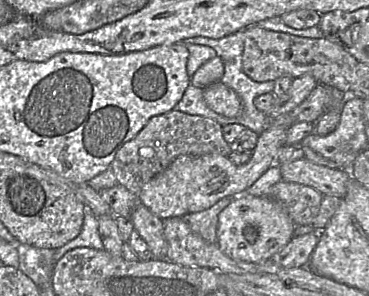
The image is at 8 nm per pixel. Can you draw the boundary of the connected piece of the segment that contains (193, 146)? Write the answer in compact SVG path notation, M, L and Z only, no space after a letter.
M173 109L150 118L143 129L118 150L110 168L118 184L138 196L143 186L178 156L220 154L228 157L231 152L230 144L223 137L222 125L217 121Z

